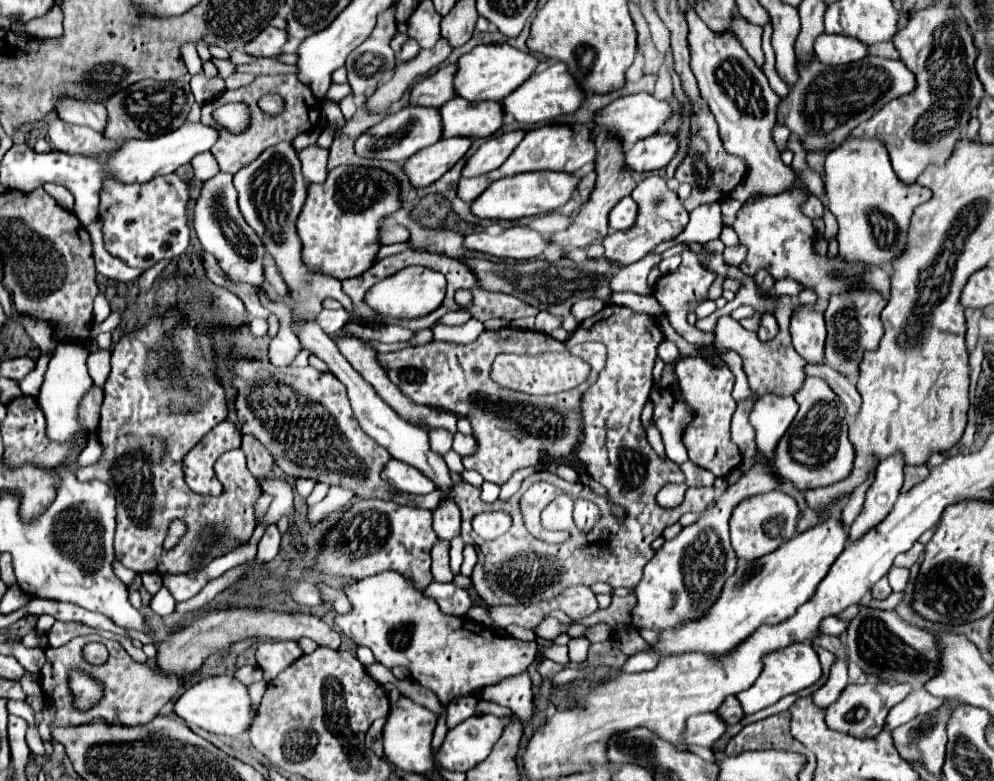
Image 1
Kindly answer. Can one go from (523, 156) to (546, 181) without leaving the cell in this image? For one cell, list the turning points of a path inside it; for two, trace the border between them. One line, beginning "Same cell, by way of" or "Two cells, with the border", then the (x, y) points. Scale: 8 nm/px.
Two cells, with the border (470, 203), (476, 200), (477, 196), (480, 196), (493, 182), (501, 178), (513, 177), (515, 174), (542, 171), (579, 174)

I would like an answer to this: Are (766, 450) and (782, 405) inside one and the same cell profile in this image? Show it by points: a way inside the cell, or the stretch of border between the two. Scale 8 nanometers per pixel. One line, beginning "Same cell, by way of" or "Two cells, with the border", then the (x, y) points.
Same cell, by way of (769, 428)

